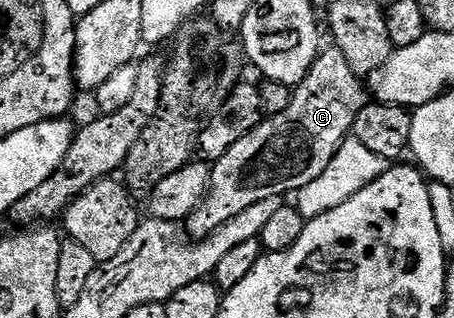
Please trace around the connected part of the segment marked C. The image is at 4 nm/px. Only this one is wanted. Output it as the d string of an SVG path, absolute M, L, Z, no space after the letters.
M336 46L327 47L327 51L325 48L310 66L310 74L293 88L294 96L284 113L263 118L262 123L240 137L240 141L236 141L236 145L232 145L224 157L213 160L206 196L184 223L185 234L191 240L207 239L213 231L220 229L220 225L232 221L236 213L244 213L244 209L256 205L256 201L286 197L289 191L290 194L297 192L299 187L308 185L308 181L316 181L316 177L328 169L328 161L332 161L339 145L353 132L356 116L368 102L368 93L361 76L356 74L352 65L348 65L344 53Z

